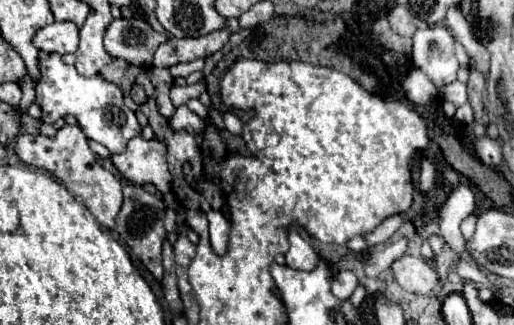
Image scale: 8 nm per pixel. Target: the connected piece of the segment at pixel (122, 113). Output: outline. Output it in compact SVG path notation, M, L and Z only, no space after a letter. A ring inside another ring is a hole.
M50 53L48 59L40 61L40 71L42 77L36 85L36 103L42 109L42 123L54 125L60 117L72 115L76 117L84 135L104 145L110 153L122 153L126 149L126 143L142 133L134 111L124 105L124 95L118 85L106 81L100 75L80 75L76 67L66 65L58 53Z

